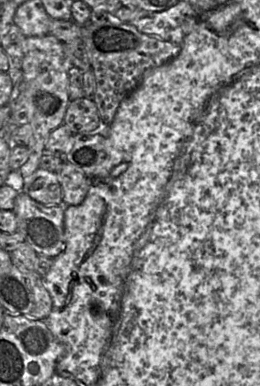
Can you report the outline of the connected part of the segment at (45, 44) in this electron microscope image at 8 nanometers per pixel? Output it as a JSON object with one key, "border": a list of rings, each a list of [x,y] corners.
{"border":[[[53,35],[41,37],[26,37],[24,44],[24,57],[22,61],[23,81],[31,80],[45,69],[68,70],[72,65],[67,62],[64,54],[63,43]]]}

